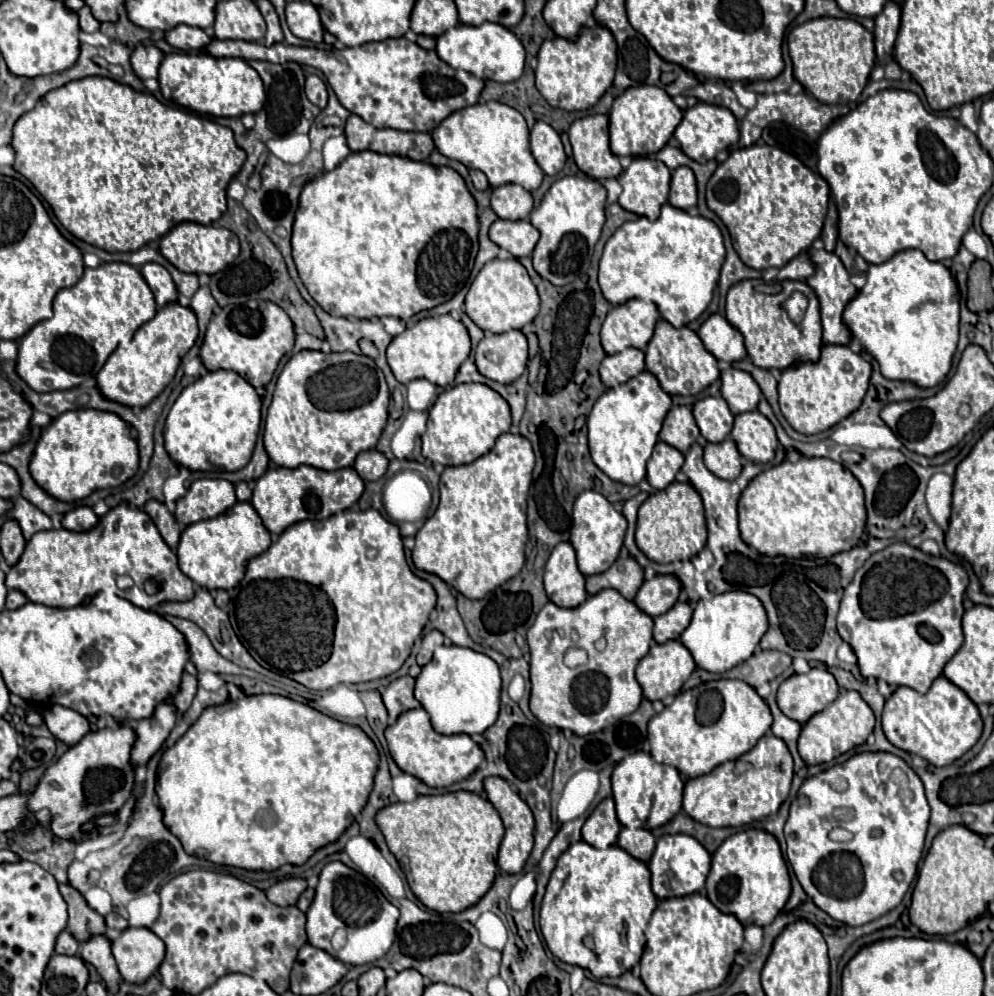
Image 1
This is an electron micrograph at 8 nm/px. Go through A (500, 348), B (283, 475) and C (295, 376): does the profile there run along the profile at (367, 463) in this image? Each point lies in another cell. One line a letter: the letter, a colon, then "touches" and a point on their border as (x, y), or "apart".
A: apart
B: touches (358, 474)
C: touches (360, 452)

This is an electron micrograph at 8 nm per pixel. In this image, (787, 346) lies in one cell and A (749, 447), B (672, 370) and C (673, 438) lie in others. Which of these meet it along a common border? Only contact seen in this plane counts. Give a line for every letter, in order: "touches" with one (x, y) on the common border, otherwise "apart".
A: apart
B: apart
C: apart

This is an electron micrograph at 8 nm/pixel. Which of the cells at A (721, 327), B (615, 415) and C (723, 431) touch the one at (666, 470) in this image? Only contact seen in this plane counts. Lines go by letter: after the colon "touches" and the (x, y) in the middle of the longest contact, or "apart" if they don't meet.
A: apart
B: touches (648, 460)
C: apart

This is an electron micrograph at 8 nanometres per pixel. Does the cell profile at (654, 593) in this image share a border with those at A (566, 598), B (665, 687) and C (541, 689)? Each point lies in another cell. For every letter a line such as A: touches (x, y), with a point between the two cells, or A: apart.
A: apart
B: apart
C: touches (642, 611)

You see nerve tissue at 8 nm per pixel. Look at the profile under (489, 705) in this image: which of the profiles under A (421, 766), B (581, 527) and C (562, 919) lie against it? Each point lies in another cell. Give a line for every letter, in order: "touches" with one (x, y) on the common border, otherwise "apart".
A: touches (437, 731)
B: apart
C: apart

